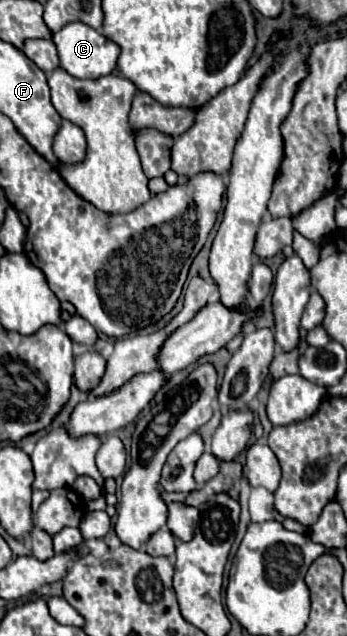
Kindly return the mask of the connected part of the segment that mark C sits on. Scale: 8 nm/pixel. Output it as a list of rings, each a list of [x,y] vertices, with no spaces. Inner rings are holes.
[[[74,21],[74,23],[64,25],[60,31],[56,31],[52,35],[52,41],[58,49],[60,67],[78,79],[96,79],[96,77],[108,75],[116,69],[116,61],[120,57],[120,47],[116,43],[112,43],[110,39],[106,39],[96,29],[88,27],[86,23]]]

